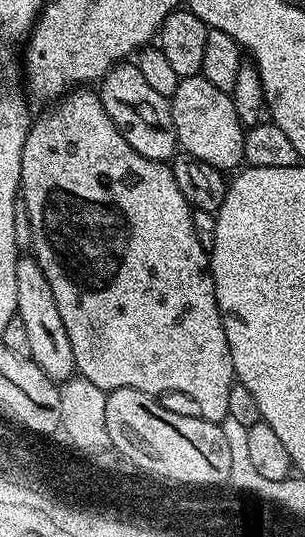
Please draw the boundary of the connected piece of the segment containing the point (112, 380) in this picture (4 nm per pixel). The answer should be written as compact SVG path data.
M78 87L57 98L49 106L47 113L33 118L31 127L26 133L26 142L22 152L22 179L20 182L20 198L27 204L28 219L31 220L33 248L32 256L40 263L44 271L44 279L48 279L48 287L52 287L52 295L56 299L56 307L60 310L60 320L64 323L64 331L68 333L68 343L72 343L75 370L91 381L96 387L105 389L138 389L141 393L162 395L158 393L179 393L187 397L195 405L197 416L205 421L220 423L229 417L228 391L236 383L234 364L228 347L228 339L224 335L224 323L216 303L214 276L210 273L208 251L200 247L196 240L196 231L192 231L192 210L180 187L176 187L173 168L169 164L152 159L144 159L140 151L136 151L124 139L124 135L108 119L108 111L104 111L102 100L97 92L90 93L86 87Z

